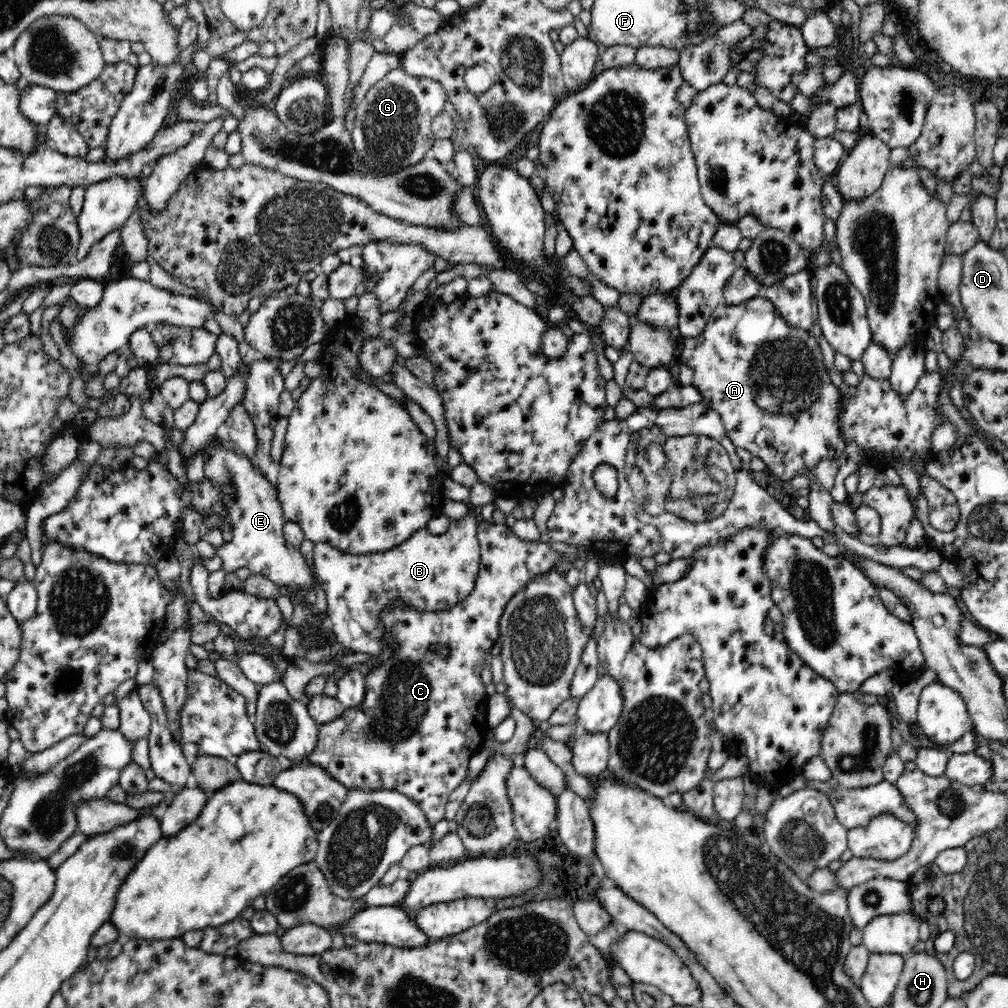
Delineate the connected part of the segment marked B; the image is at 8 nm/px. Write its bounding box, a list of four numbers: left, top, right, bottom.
[310,508,480,656]

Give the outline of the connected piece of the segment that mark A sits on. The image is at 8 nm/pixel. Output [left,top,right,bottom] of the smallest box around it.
[679,297,846,484]

